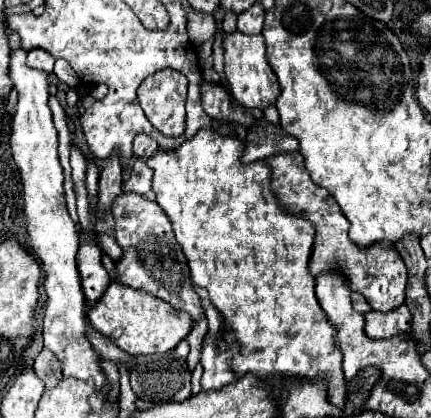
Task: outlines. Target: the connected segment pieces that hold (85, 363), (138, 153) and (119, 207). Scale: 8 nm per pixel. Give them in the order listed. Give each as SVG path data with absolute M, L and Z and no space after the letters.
M7 30L11 46L11 80L19 92L17 112L13 116L11 132L11 156L21 172L23 182L23 200L25 200L25 220L27 220L27 240L33 248L35 258L43 270L43 288L47 294L45 302L45 324L43 324L43 342L63 366L63 376L73 376L77 380L95 380L95 386L101 388L105 382L105 372L99 366L99 354L93 350L85 338L85 296L77 270L77 248L79 234L73 220L67 214L65 192L63 192L63 168L57 156L57 130L53 126L51 110L47 106L47 74L33 70L25 64L27 52L19 46L19 36Z
M139 134L133 142L133 156L135 158L151 158L157 152L157 142L147 136L147 134Z
M123 192L113 202L111 214L115 218L115 240L123 250L121 260L115 260L115 282L167 300L173 308L185 310L193 316L193 320L197 320L203 314L203 308L197 292L193 290L189 266L181 254L181 246L173 238L169 216L161 210L161 206L147 200L143 194Z

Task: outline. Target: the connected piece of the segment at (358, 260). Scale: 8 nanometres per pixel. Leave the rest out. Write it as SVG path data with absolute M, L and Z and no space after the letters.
M299 152L275 154L265 158L265 162L271 168L271 190L277 198L277 204L281 204L285 212L307 218L315 226L315 244L309 260L309 272L313 276L329 270L343 274L345 280L349 282L349 288L353 292L363 294L373 310L389 312L401 306L405 302L407 270L393 242L381 242L381 246L369 246L369 250L357 250L357 246L349 242L349 234L347 234L349 220L339 210L337 202L333 202L333 196L325 188L313 184L309 172L303 166L303 158Z

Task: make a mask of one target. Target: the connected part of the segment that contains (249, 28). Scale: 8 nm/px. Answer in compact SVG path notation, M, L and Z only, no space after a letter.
M255 2L249 10L245 10L239 18L237 18L237 30L243 34L261 34L263 30L263 6L261 2Z

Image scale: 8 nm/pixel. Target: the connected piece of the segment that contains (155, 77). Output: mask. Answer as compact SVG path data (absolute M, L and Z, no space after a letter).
M159 70L137 88L139 104L155 130L163 136L185 132L185 76L177 70Z

